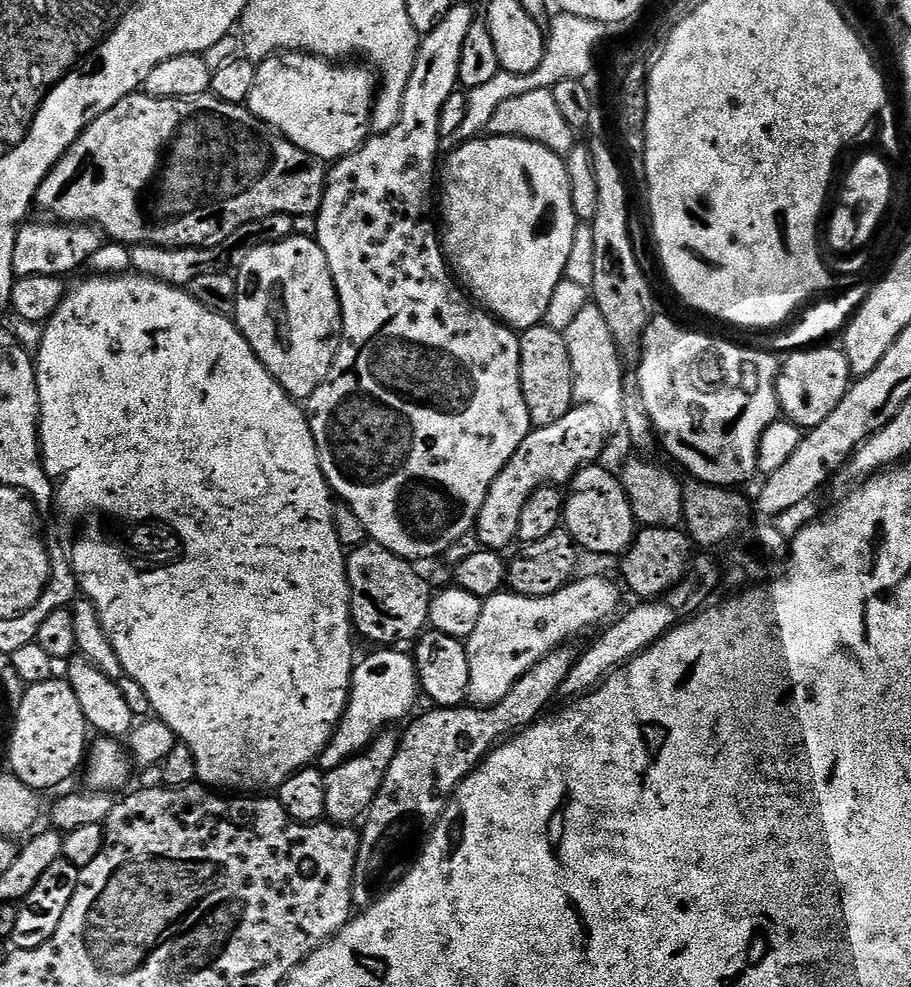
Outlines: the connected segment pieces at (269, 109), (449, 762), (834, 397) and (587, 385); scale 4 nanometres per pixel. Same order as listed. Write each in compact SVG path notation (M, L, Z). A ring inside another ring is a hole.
M282 52L275 56L270 56L266 60L259 61L256 64L256 77L254 78L254 90L250 90L250 98L247 102L247 109L252 112L268 125L273 132L278 132L291 142L294 146L298 146L302 150L306 150L306 154L316 156L325 162L335 162L341 160L344 156L349 156L354 150L358 150L368 139L372 126L372 105L378 91L378 80L374 75L373 69L368 66L360 66L364 68L343 68L345 65L340 62L329 62L321 57L313 56L307 52Z
M561 646L556 651L546 654L546 658L542 658L542 662L535 664L529 672L522 674L522 678L518 678L518 682L510 686L510 694L506 694L502 702L491 704L488 708L433 707L432 712L426 713L425 716L418 717L417 715L407 725L409 728L400 736L400 745L394 754L394 762L390 762L390 770L386 770L376 800L368 809L366 819L363 821L365 824L364 828L362 827L360 849L354 866L354 882L352 883L352 902L357 909L363 910L371 906L375 900L379 900L392 885L398 883L408 873L409 868L416 863L416 858L422 851L419 843L412 843L416 839L419 841L421 837L436 827L436 821L446 810L448 799L456 792L456 787L474 769L484 763L485 756L493 748L515 736L517 732L529 728L549 711L548 703L554 698L557 699L562 682L566 682L566 676L570 674L577 657L577 649L572 649L572 646Z
M809 346L793 351L780 364L780 373L776 376L776 393L783 419L797 424L801 430L818 426L825 418L830 418L838 407L838 402L846 398L848 385L854 377L848 360L839 347Z
M589 302L582 309L564 331L564 337L566 350L570 350L570 366L574 374L573 401L576 404L598 406L598 410L602 410L613 425L623 425L626 368L622 363L620 349L610 334L610 326L606 326L606 318L602 318L602 310L598 310L596 303Z

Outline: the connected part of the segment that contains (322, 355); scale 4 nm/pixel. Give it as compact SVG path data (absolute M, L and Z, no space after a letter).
M293 234L282 242L274 242L266 246L258 246L258 250L250 250L250 255L246 257L246 262L242 262L242 266L235 273L235 277L236 311L234 313L234 323L236 327L240 329L240 333L244 335L246 342L262 362L262 366L266 366L266 370L282 386L282 390L286 390L286 394L291 396L293 401L308 401L314 394L314 390L318 390L318 386L322 386L322 382L326 382L326 378L334 366L336 351L340 348L340 339L344 333L344 315L340 312L340 299L336 293L334 278L330 274L330 266L326 262L326 254L322 254L320 245L316 243L311 235L299 236L299 234Z

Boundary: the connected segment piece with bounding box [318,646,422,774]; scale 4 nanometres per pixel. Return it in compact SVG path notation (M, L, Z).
M388 646L383 650L372 650L364 661L357 663L352 670L352 689L348 692L348 705L326 746L320 751L318 767L321 772L327 774L333 772L338 766L342 766L348 760L353 760L359 752L364 751L372 745L372 741L381 732L391 729L392 724L399 720L407 721L413 715L412 707L416 704L416 699L421 699L420 679L416 677L416 662L411 655L408 656L404 650L397 650L395 647Z

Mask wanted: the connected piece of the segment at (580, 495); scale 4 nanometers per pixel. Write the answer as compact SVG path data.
M603 463L588 464L570 481L564 501L563 527L576 539L577 545L596 556L623 557L636 537L638 525L626 490L614 471L603 468Z

